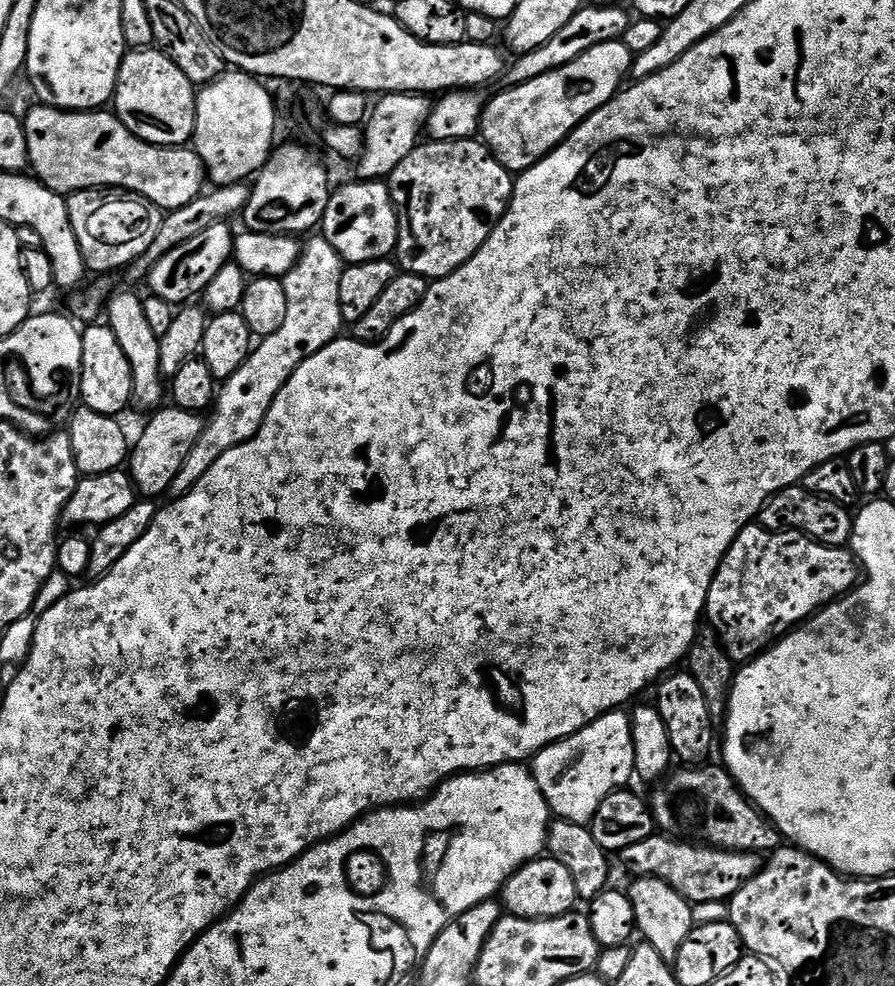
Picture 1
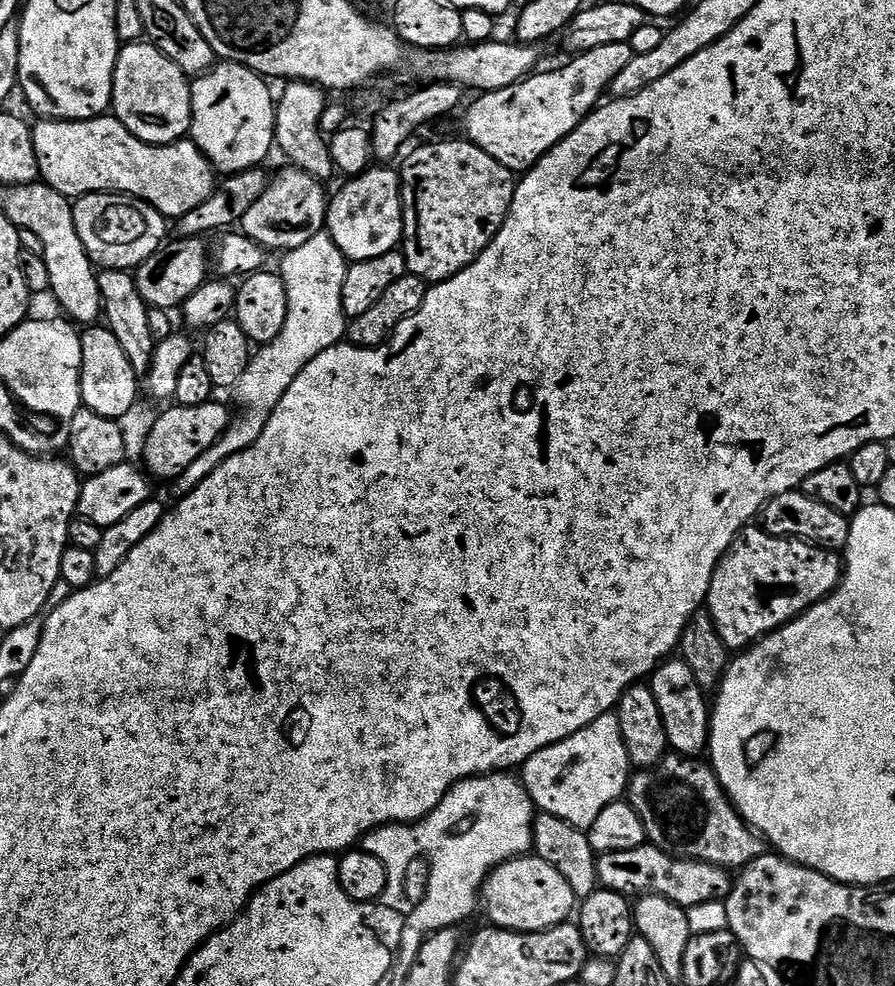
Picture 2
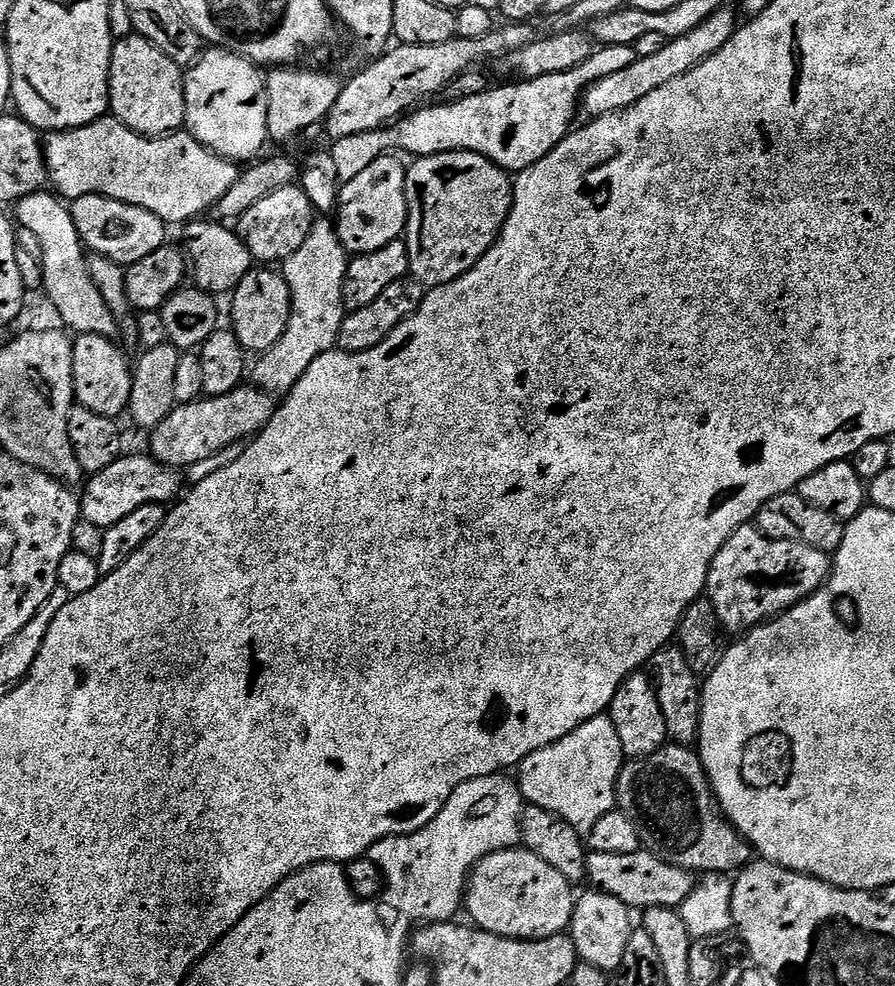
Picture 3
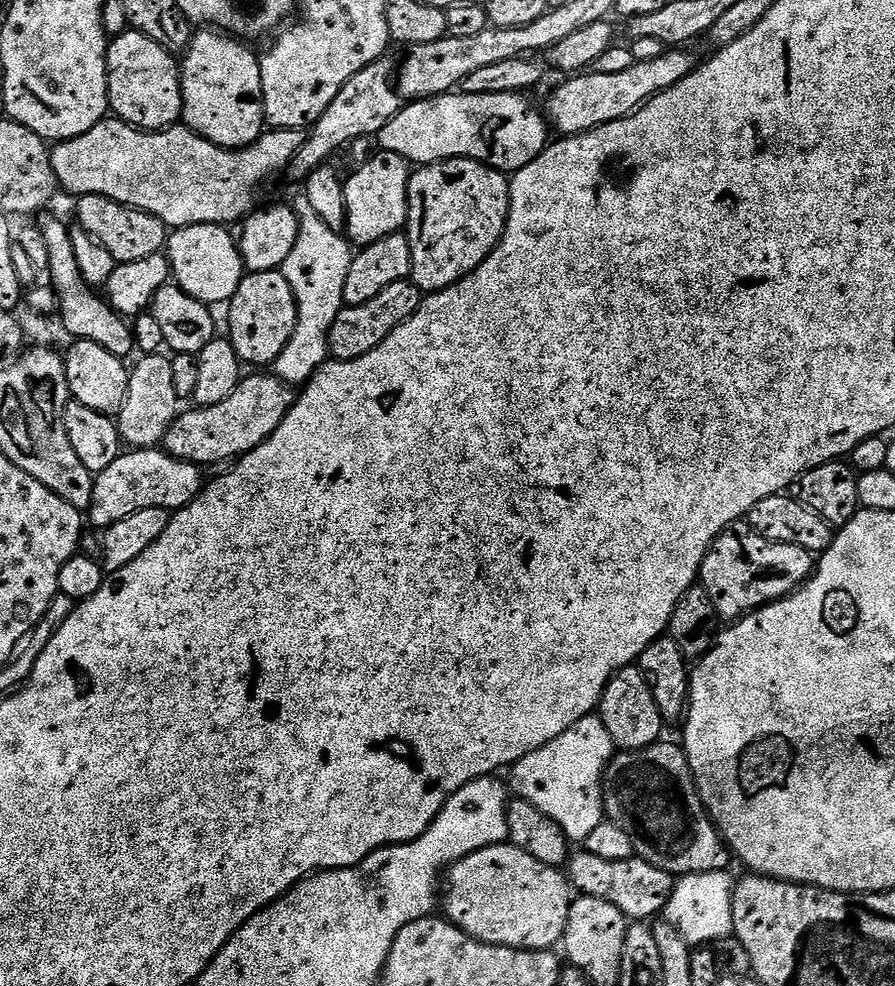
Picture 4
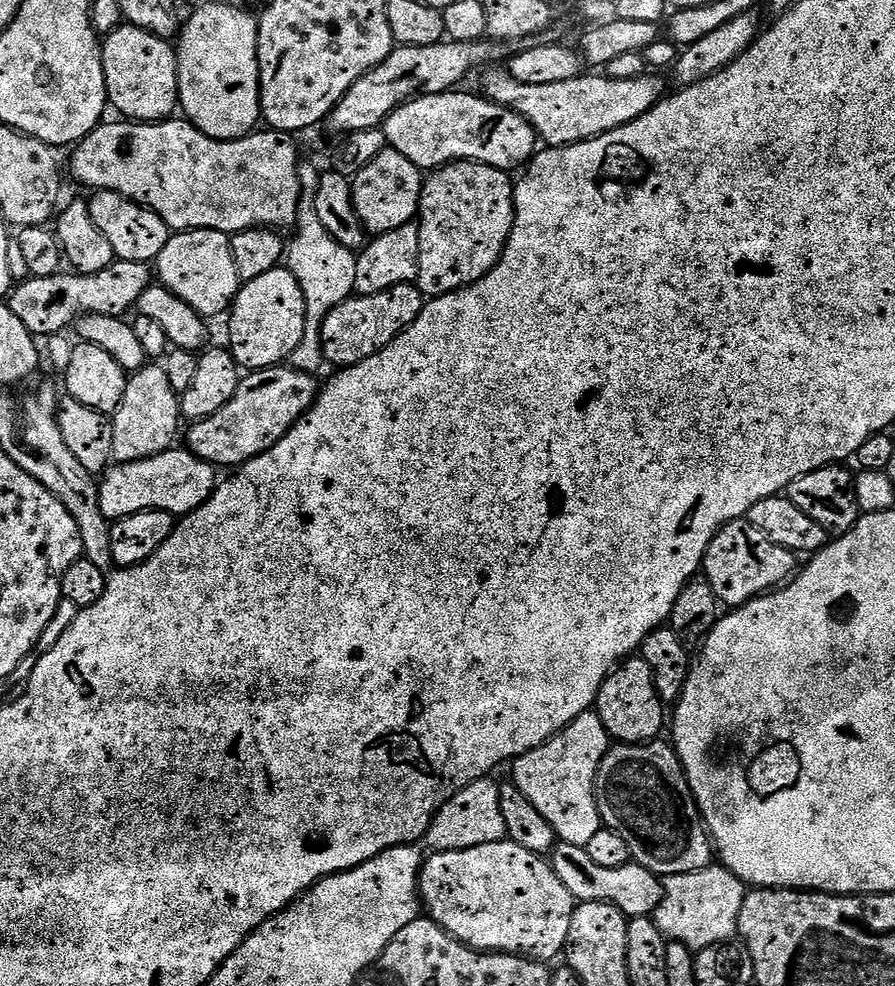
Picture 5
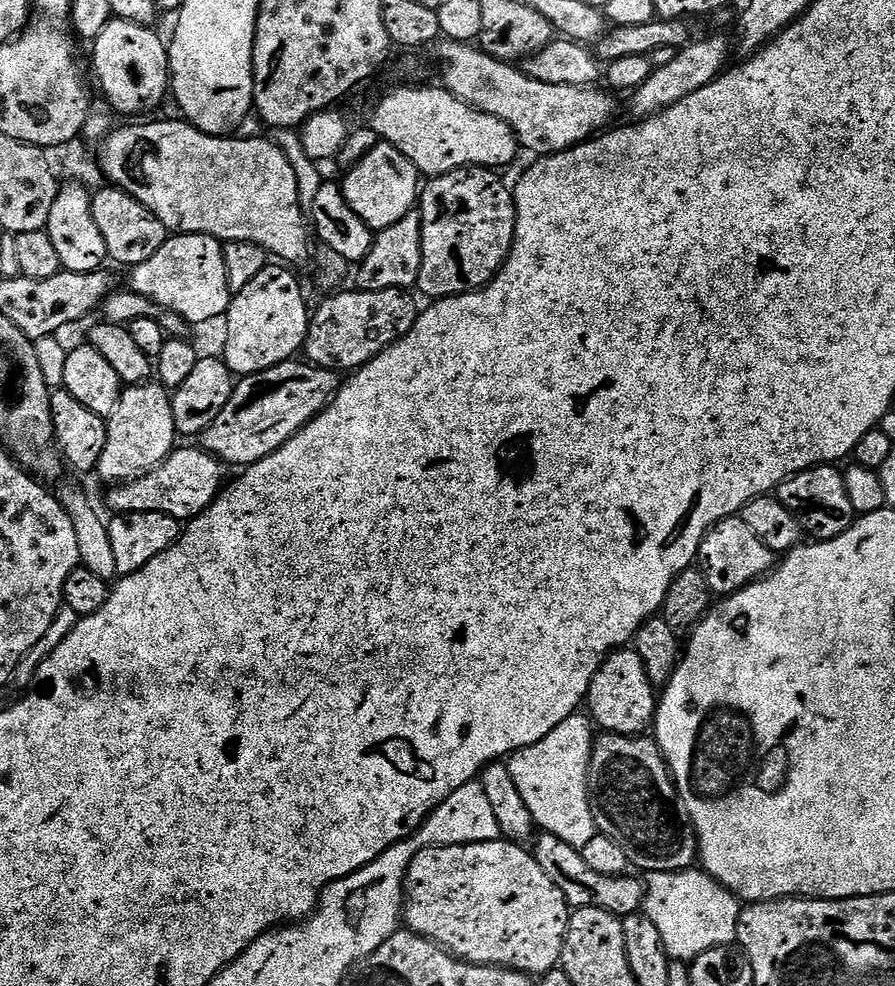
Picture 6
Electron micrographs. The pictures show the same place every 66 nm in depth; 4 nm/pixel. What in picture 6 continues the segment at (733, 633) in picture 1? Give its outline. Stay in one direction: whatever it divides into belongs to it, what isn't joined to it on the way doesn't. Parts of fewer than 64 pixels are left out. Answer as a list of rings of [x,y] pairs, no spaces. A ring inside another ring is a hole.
[[[739,515],[728,516],[711,528],[700,543],[699,559],[706,574],[706,582],[710,582],[713,593],[721,597],[731,596],[747,584],[767,576],[774,567],[774,553]]]

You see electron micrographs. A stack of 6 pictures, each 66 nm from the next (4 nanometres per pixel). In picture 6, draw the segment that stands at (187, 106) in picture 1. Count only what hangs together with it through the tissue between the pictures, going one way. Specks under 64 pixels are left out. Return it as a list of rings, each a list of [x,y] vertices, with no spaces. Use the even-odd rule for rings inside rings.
[[[112,19],[110,26],[98,34],[96,40],[91,41],[92,68],[96,71],[96,80],[108,99],[107,107],[113,113],[121,112],[128,118],[144,118],[147,112],[152,112],[165,99],[170,96],[170,73],[168,71],[168,44],[156,33],[155,27],[146,24],[135,24],[129,20]]]

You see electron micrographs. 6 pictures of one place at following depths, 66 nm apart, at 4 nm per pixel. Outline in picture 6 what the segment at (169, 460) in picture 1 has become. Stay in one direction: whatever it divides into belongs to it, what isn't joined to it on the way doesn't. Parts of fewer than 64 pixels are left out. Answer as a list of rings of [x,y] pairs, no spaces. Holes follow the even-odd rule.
[[[300,358],[284,360],[278,366],[270,366],[270,370],[243,377],[238,386],[233,387],[230,402],[226,402],[222,414],[218,414],[218,418],[214,418],[214,422],[210,422],[208,429],[198,437],[199,447],[225,465],[256,464],[262,458],[274,454],[274,450],[278,450],[286,442],[290,442],[290,438],[294,438],[298,430],[306,427],[319,412],[326,410],[328,403],[338,394],[341,383],[341,373],[317,368],[315,364],[309,364]]]

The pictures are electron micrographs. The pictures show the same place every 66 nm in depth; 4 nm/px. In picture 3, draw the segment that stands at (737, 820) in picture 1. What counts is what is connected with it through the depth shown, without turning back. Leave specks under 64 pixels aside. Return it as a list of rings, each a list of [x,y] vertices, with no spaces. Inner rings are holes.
[[[669,742],[646,758],[638,758],[637,760],[629,759],[625,763],[623,770],[618,774],[618,782],[616,783],[616,808],[624,812],[626,818],[630,818],[630,822],[634,822],[634,826],[638,830],[641,849],[654,854],[658,858],[662,858],[662,862],[666,862],[670,866],[678,866],[682,870],[693,874],[735,874],[741,868],[746,867],[747,864],[752,863],[754,859],[752,845],[744,839],[744,836],[728,821],[728,817],[721,812],[719,804],[716,803],[716,796],[712,793],[712,784],[708,780],[708,775],[704,773],[704,763],[700,760],[699,751],[693,750],[691,747]]]

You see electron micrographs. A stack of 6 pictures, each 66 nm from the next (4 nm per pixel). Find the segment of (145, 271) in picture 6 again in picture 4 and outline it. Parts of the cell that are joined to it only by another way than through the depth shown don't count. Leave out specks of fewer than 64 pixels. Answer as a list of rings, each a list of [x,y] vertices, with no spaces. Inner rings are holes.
[[[195,224],[175,229],[166,240],[166,255],[175,283],[186,290],[194,298],[206,305],[213,305],[222,300],[230,301],[237,292],[238,286],[244,280],[246,269],[241,260],[239,243],[235,235],[227,227],[219,224]]]

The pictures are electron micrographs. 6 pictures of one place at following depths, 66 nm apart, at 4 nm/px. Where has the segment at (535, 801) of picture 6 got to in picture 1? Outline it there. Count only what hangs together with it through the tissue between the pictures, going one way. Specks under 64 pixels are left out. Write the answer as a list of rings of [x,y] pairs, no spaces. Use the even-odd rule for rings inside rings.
[[[608,712],[565,740],[554,742],[536,753],[530,761],[532,777],[546,798],[553,817],[570,823],[591,825],[598,806],[610,793],[623,789],[636,771],[634,740],[629,713]]]

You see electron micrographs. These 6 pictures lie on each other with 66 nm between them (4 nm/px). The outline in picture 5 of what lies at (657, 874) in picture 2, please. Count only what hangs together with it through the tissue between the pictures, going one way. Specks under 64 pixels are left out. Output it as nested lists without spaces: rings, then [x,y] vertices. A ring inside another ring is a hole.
[[[563,842],[557,843],[550,853],[550,863],[554,874],[566,890],[578,902],[606,902],[613,904],[622,914],[633,916],[652,916],[664,897],[664,880],[656,876],[646,866],[629,862],[622,866],[597,866],[584,848]]]

